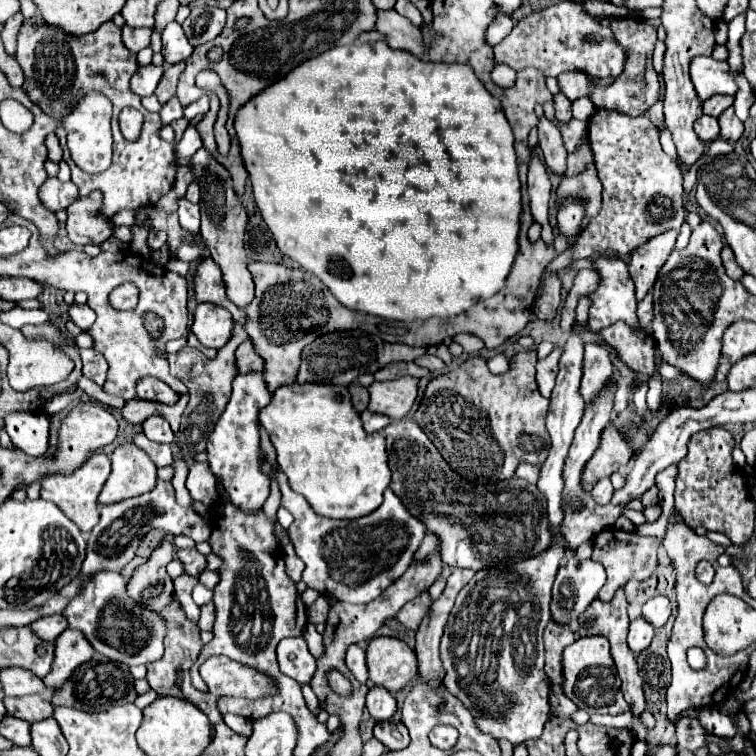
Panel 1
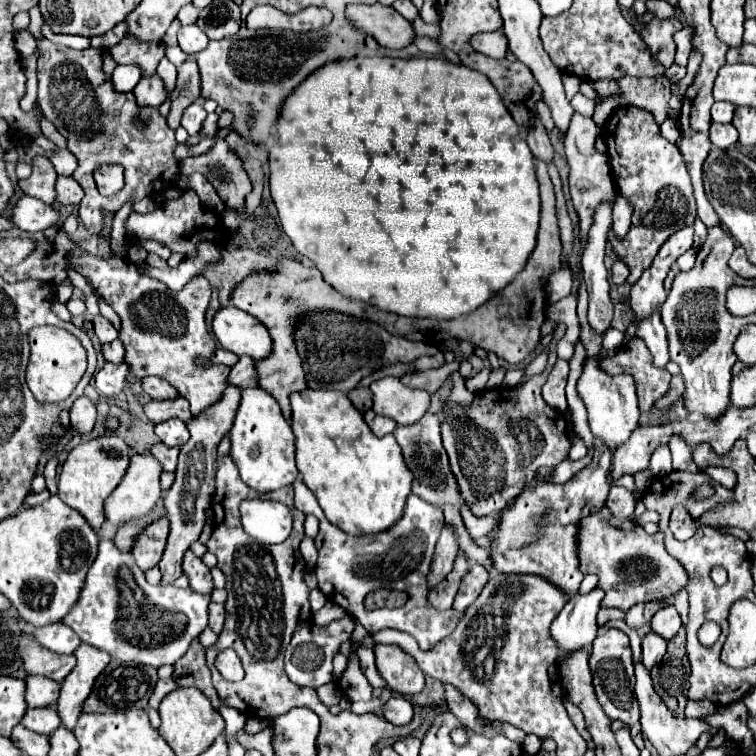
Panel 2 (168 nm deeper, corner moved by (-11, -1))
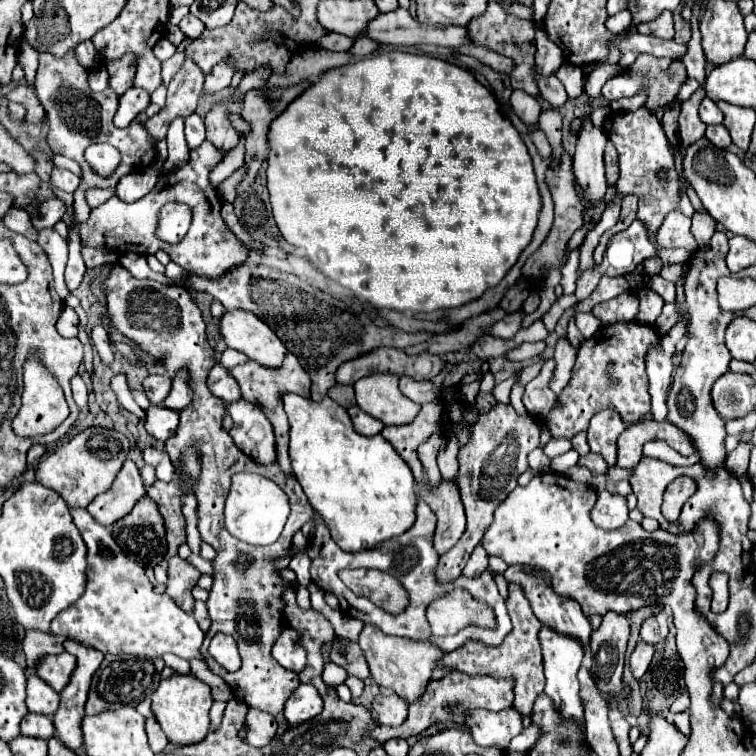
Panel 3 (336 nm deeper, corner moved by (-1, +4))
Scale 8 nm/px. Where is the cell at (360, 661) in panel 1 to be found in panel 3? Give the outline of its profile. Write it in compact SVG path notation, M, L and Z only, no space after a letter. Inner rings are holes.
M336 640L332 644L332 652L330 652L330 660L336 662L338 666L342 666L350 676L356 676L360 680L370 676L366 658L360 650L358 644L348 642L348 640Z

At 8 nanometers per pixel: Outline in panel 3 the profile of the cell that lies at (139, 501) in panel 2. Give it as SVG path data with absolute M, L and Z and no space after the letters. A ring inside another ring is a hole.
M126 460L122 470L116 476L112 488L108 492L96 496L88 504L86 510L102 526L112 526L120 518L124 518L142 496L146 496L146 488L140 478L138 466L132 460Z

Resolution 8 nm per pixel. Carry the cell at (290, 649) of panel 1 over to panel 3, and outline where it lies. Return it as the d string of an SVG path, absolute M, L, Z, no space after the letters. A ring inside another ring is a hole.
M284 628L280 638L272 648L272 656L280 666L292 672L302 672L306 668L306 648L298 644L300 636L292 628Z

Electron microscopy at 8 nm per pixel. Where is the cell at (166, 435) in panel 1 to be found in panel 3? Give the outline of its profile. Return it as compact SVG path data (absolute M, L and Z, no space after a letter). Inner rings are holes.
M162 404L150 406L146 410L146 430L156 440L166 442L170 436L174 436L174 430L178 428L178 414L174 410L166 410Z

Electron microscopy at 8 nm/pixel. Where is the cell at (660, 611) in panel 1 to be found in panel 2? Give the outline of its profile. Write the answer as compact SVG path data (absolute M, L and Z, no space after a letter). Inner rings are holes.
M672 605L660 609L660 611L652 617L652 631L658 633L660 637L664 637L666 641L672 639L672 637L678 633L680 627L682 627L680 615L678 615L678 611L676 611Z

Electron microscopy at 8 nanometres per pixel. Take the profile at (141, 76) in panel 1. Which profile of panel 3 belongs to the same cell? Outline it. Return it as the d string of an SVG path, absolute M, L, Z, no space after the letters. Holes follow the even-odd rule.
M132 86L130 90L126 90L126 94L120 96L120 106L114 116L114 124L118 128L128 126L138 114L146 110L148 104L150 104L150 94L146 94L146 90L138 90L136 86Z

